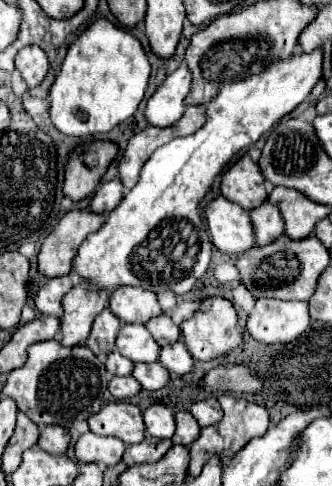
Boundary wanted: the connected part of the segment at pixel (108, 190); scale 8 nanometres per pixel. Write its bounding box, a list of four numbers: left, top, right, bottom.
[92,178,124,216]

